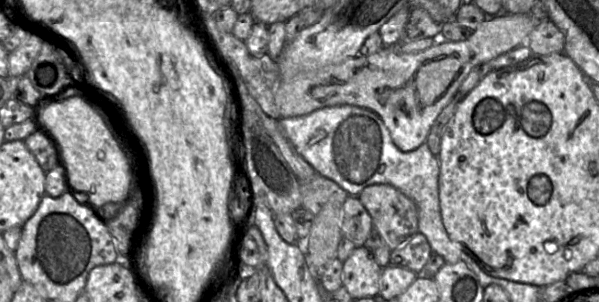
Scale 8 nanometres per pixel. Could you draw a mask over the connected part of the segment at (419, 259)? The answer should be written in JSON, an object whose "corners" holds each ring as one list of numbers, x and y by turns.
{"corners":[[418,232,397,249,391,251,390,265,419,273,431,254,432,250,427,238]]}

